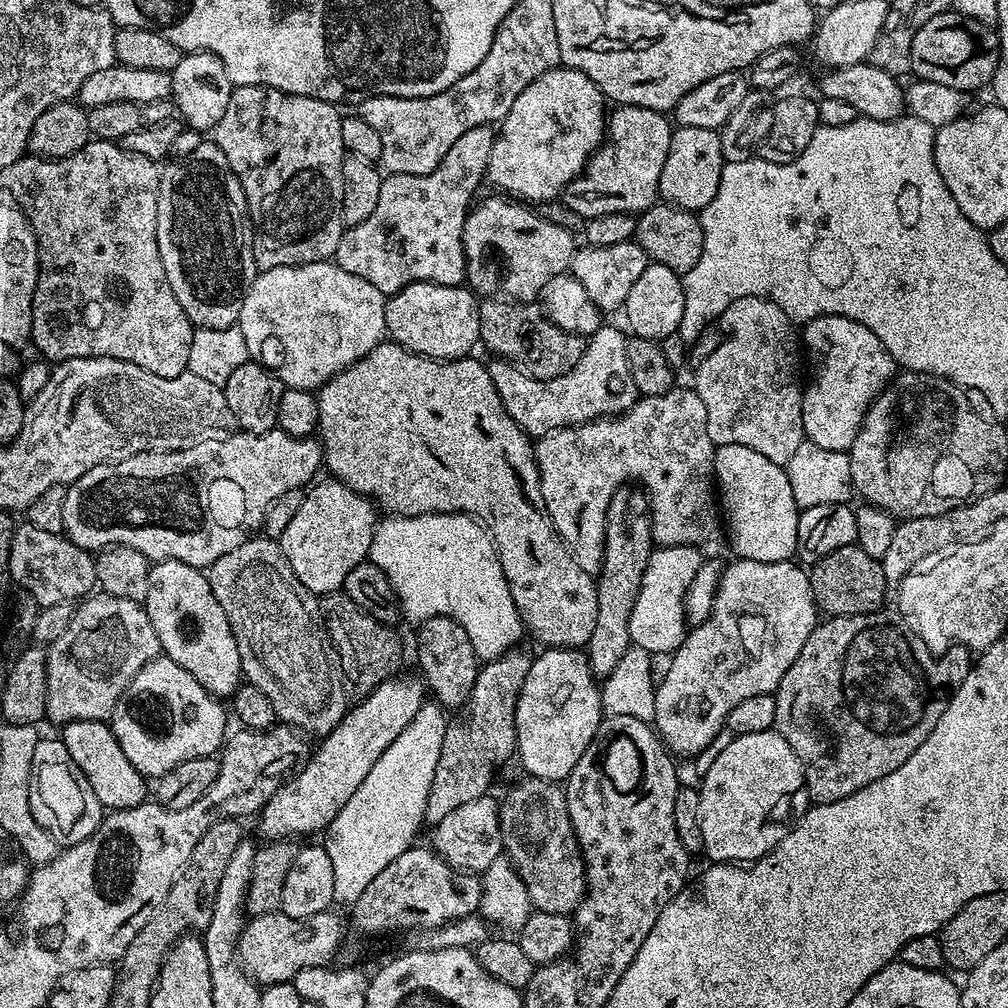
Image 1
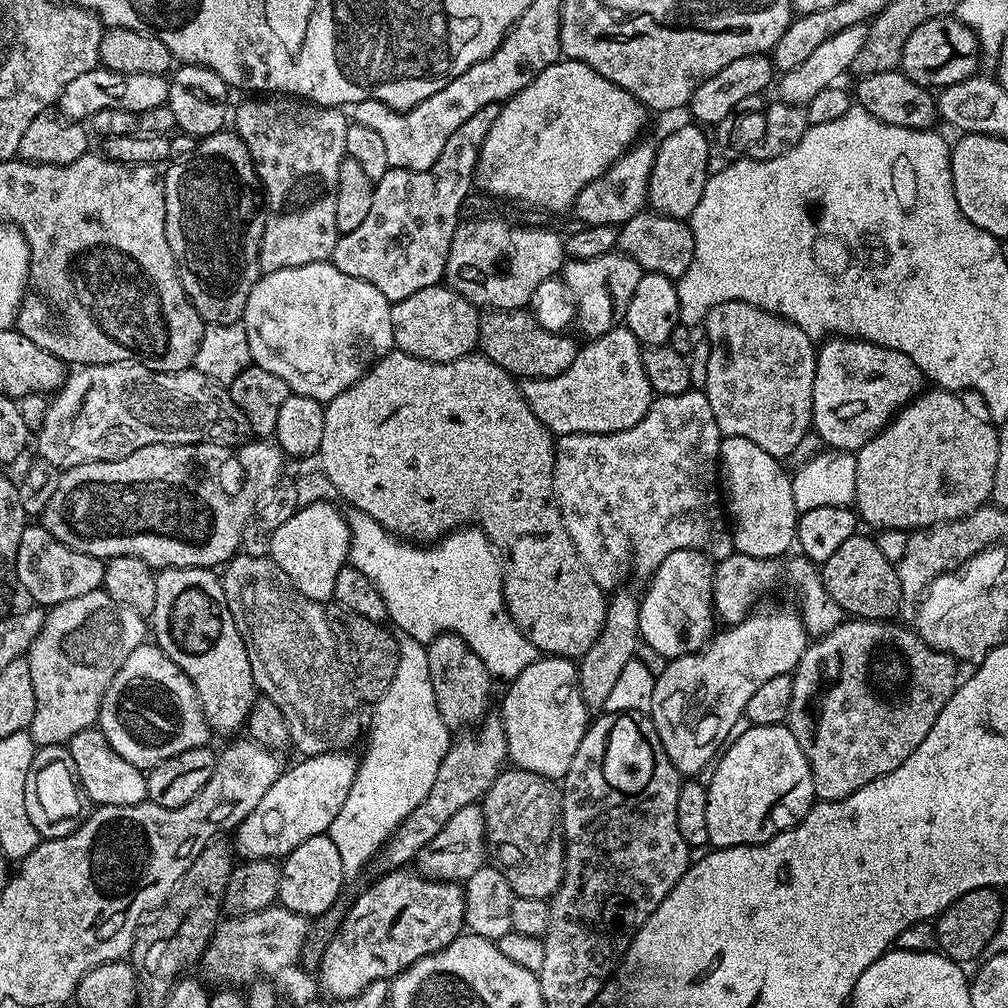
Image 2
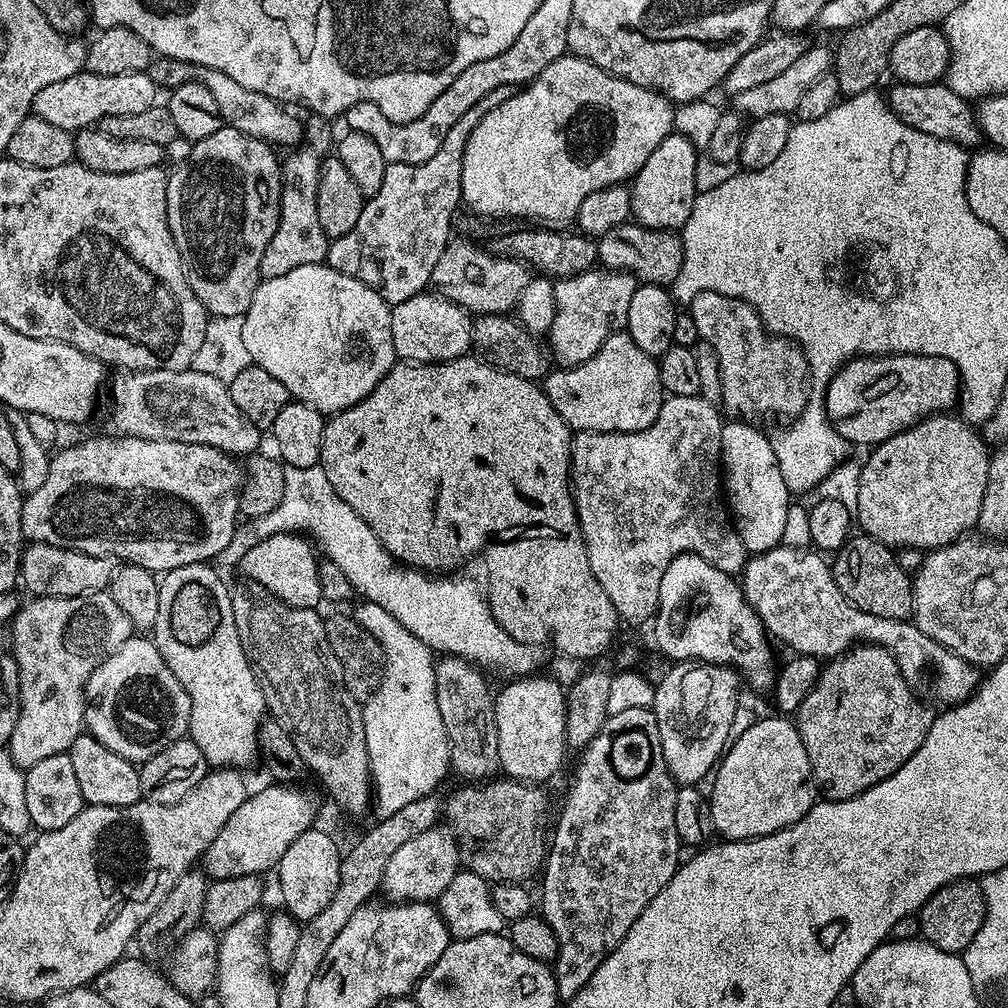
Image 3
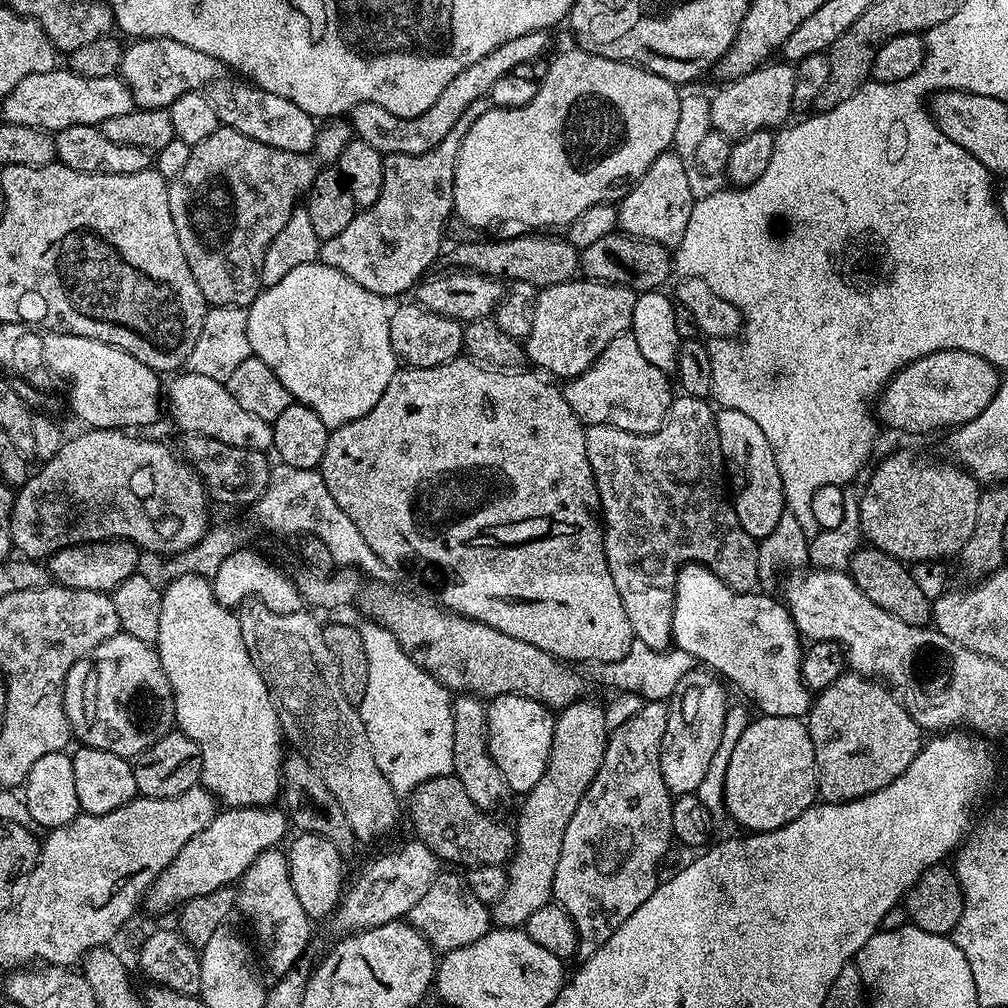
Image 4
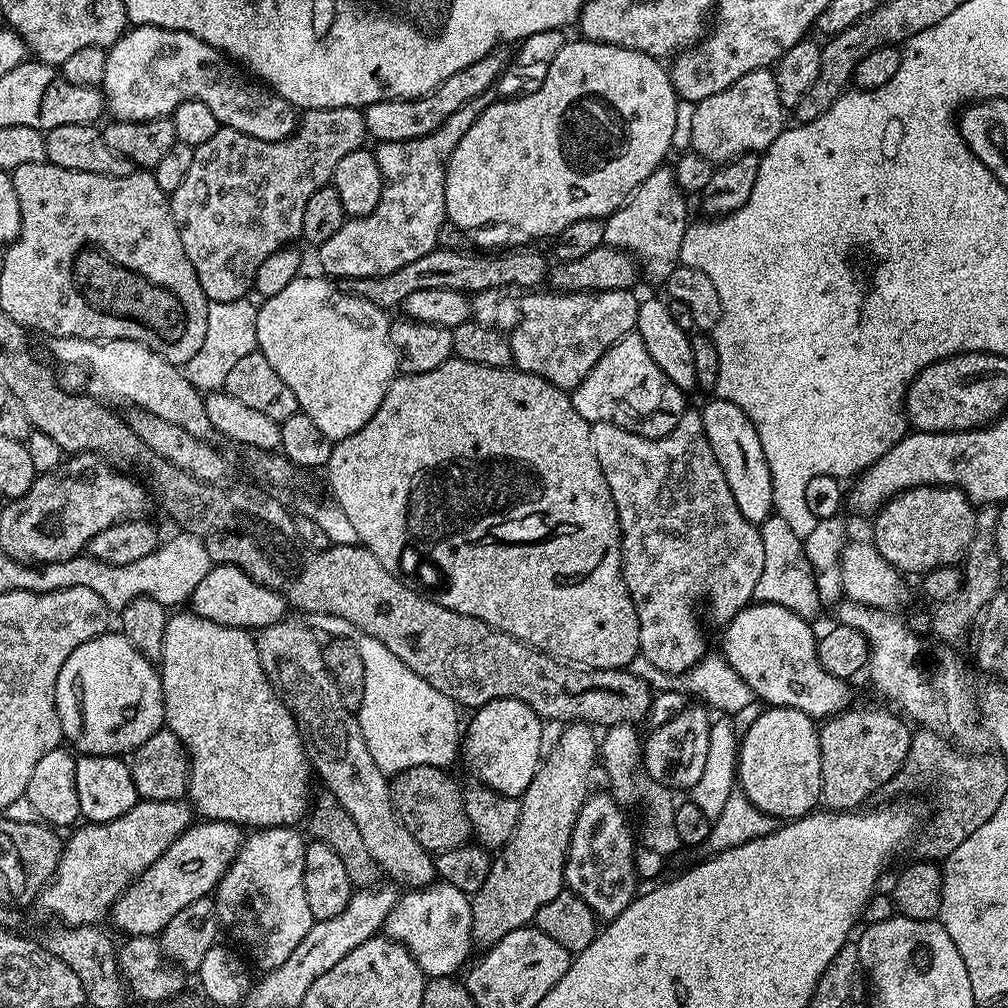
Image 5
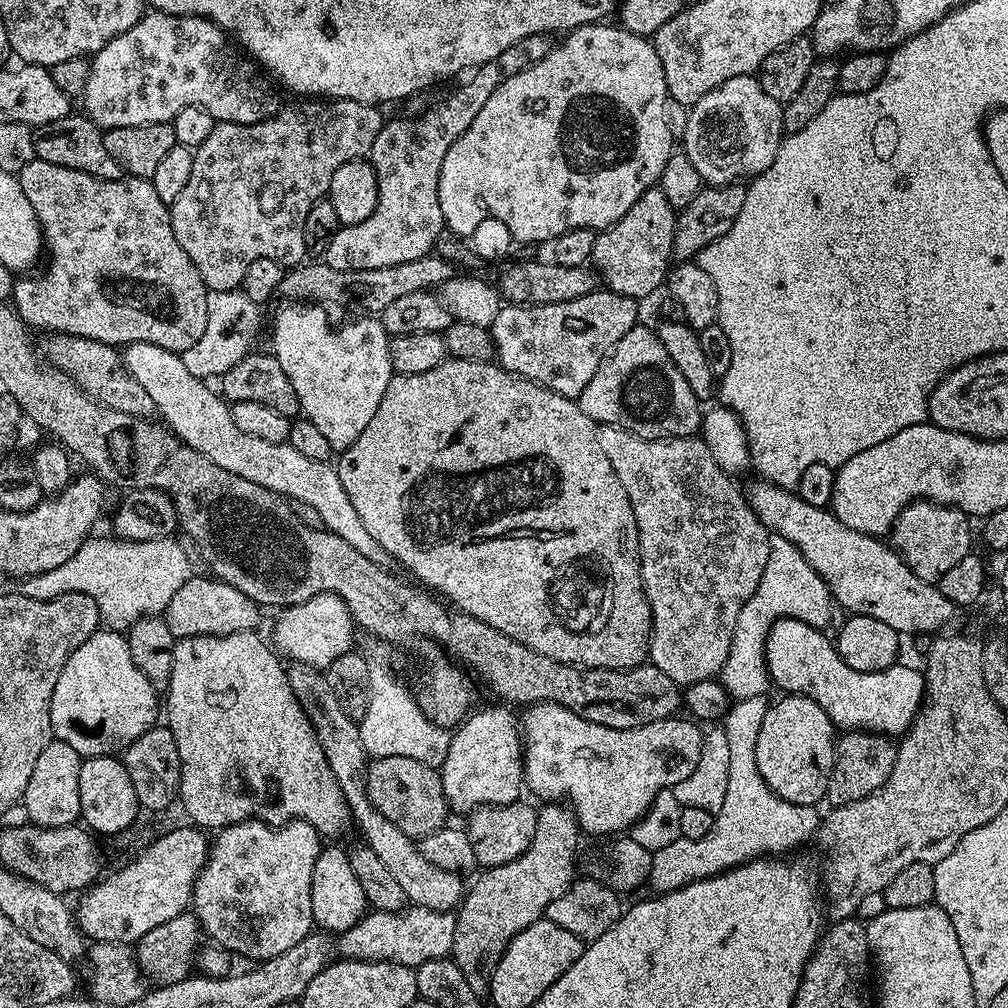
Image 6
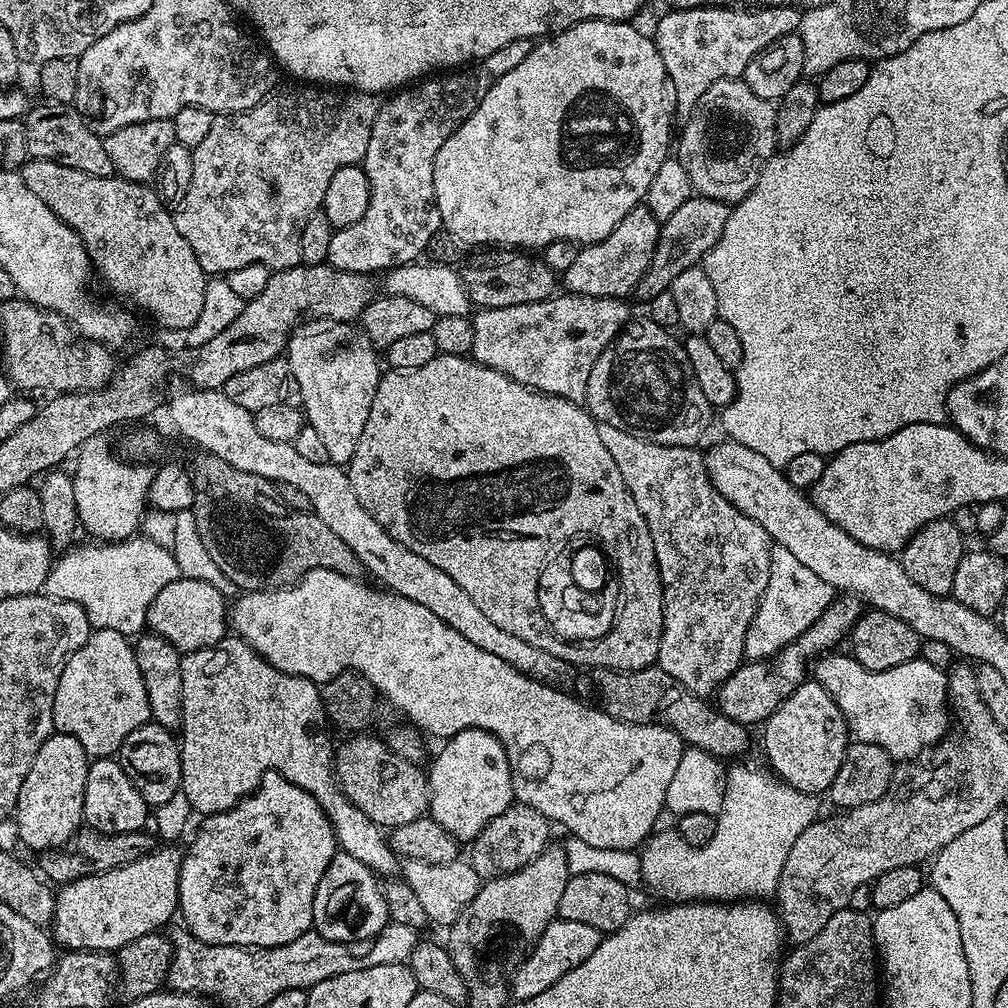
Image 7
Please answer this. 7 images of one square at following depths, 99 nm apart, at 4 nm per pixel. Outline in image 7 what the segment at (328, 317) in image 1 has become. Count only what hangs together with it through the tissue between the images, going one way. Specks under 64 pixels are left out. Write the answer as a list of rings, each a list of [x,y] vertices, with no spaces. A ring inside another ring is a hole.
[[[328,322],[317,328],[320,328],[317,332],[293,332],[288,337],[286,358],[290,362],[290,370],[294,370],[294,378],[298,378],[300,404],[307,427],[313,428],[320,436],[320,440],[323,440],[331,463],[347,466],[350,458],[354,458],[358,438],[362,438],[366,417],[370,415],[370,405],[374,402],[374,394],[378,390],[378,382],[382,375],[382,360],[381,357],[380,360],[376,357],[379,356],[377,349],[373,348],[371,342],[351,323]]]

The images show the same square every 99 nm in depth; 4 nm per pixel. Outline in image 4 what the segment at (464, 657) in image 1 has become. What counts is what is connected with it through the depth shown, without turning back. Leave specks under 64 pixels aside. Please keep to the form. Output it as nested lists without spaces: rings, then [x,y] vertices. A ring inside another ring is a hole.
[[[460,694],[452,701],[452,718],[454,720],[454,774],[458,782],[462,782],[462,790],[466,790],[470,802],[483,812],[495,813],[510,797],[510,789],[506,778],[502,778],[502,770],[494,762],[488,749],[488,710],[481,697],[471,694]]]

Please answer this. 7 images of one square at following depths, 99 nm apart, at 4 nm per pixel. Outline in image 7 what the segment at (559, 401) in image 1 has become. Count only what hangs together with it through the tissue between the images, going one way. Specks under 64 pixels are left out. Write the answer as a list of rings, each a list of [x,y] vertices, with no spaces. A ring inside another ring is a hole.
[[[647,318],[635,320],[624,325],[616,339],[600,355],[598,362],[594,362],[594,370],[590,370],[590,382],[584,395],[588,411],[597,424],[618,426],[618,430],[634,434],[634,438],[642,438],[646,442],[683,448],[699,445],[708,423],[711,420],[713,423],[714,409],[710,402],[706,402],[706,394],[702,394],[698,382],[694,382],[690,362],[682,350],[681,341],[675,340],[669,329],[658,326]]]

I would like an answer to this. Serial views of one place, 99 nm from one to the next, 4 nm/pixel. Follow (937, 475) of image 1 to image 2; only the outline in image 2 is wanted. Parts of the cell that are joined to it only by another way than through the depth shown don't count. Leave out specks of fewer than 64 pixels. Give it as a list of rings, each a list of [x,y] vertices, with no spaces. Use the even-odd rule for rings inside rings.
[[[940,386],[931,390],[933,392],[921,391],[915,400],[908,401],[873,440],[855,453],[857,488],[854,508],[859,519],[873,524],[873,529],[931,528],[934,524],[946,524],[949,520],[969,516],[991,501],[994,470],[998,470],[999,431],[981,413],[980,417],[971,412],[957,393]]]

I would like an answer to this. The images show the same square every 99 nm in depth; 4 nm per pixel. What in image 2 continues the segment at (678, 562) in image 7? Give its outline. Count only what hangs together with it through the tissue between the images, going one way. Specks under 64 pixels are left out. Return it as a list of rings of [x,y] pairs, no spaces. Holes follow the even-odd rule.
[[[689,390],[673,396],[656,396],[642,422],[630,426],[630,430],[610,434],[583,432],[556,440],[552,475],[556,507],[576,553],[598,587],[619,589],[631,572],[651,578],[674,550],[702,552],[716,562],[734,551],[730,520],[718,491],[721,439],[703,391]]]

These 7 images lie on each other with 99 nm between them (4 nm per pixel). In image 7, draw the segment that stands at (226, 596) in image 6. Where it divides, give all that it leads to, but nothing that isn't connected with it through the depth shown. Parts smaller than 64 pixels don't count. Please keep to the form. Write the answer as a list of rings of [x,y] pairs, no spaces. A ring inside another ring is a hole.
[[[184,574],[158,590],[154,602],[150,602],[146,628],[151,635],[166,638],[182,654],[202,650],[225,639],[230,628],[230,604],[210,581]]]

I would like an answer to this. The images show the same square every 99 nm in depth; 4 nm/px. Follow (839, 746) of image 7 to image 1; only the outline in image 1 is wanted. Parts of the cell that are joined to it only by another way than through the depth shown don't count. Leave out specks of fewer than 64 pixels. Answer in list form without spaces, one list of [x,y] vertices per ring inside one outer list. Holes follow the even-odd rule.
[[[769,730],[756,733],[742,733],[733,735],[733,739],[717,754],[712,760],[712,765],[708,768],[708,773],[704,776],[704,785],[700,788],[700,840],[704,843],[704,852],[709,856],[709,861],[712,862],[751,862],[760,859],[761,856],[771,852],[772,849],[780,845],[780,839],[784,837],[785,829],[779,828],[776,824],[764,824],[772,816],[772,808],[776,808],[783,802],[787,796],[792,796],[796,791],[805,787],[804,782],[804,765],[800,759],[794,754],[794,750],[790,746],[790,742],[778,730]]]

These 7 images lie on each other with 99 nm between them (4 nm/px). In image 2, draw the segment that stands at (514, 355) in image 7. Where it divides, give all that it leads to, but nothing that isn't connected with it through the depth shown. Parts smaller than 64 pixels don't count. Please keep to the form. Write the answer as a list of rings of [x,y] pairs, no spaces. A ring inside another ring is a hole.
[[[619,250],[602,254],[598,258],[585,260],[569,259],[562,269],[562,279],[570,290],[576,303],[575,323],[585,332],[585,337],[595,338],[606,334],[610,329],[617,327],[626,314],[626,306],[630,306],[630,298],[638,282],[642,270],[638,262]]]

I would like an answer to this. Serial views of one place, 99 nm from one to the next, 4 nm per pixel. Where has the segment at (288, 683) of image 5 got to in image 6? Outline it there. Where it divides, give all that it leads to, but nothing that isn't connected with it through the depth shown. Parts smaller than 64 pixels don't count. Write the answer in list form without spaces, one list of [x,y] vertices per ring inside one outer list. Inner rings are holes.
[[[293,663],[287,669],[288,681],[306,714],[306,718],[314,726],[318,742],[322,746],[322,754],[326,754],[326,762],[330,762],[330,770],[334,770],[334,778],[338,786],[342,786],[342,794],[346,798],[348,808],[352,812],[355,827],[360,827],[363,843],[378,854],[378,859],[390,870],[390,875],[402,885],[406,898],[415,907],[429,908],[452,912],[459,909],[464,898],[466,884],[463,884],[461,873],[450,870],[438,870],[426,858],[422,858],[419,847],[413,837],[402,834],[394,822],[382,818],[378,810],[370,802],[366,787],[366,753],[360,737],[360,725],[342,714],[342,706],[334,698],[330,686],[324,680],[324,673],[318,668],[308,668],[305,664]]]

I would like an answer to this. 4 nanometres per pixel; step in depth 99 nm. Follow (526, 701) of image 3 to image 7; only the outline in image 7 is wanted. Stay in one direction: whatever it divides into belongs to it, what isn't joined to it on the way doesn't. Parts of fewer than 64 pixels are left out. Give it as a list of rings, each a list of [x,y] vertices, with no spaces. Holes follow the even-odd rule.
[[[471,728],[462,730],[458,734],[447,737],[443,741],[440,753],[432,760],[432,765],[427,765],[428,773],[428,812],[432,820],[442,826],[458,842],[471,842],[476,835],[502,810],[506,810],[514,802],[512,795],[512,779],[510,778],[510,762],[506,758],[506,750],[494,734],[486,730]]]

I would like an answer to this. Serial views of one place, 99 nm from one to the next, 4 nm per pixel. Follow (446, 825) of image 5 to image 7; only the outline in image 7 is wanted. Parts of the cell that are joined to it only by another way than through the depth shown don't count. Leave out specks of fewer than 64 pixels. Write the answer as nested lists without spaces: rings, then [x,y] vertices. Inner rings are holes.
[[[356,734],[345,740],[334,752],[334,779],[366,818],[391,830],[428,812],[428,773],[420,764],[394,754],[383,739],[375,740],[372,734]]]

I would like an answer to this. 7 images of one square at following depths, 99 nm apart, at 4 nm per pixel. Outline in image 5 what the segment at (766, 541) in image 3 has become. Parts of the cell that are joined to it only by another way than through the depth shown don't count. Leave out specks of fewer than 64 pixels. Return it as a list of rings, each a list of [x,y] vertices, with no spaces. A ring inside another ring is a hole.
[[[712,398],[702,408],[700,417],[710,450],[714,450],[714,458],[718,458],[718,466],[722,466],[726,474],[730,494],[734,494],[734,502],[738,502],[742,518],[757,526],[763,524],[764,519],[774,512],[774,482],[770,478],[770,466],[766,462],[766,454],[762,454],[762,442],[754,422],[750,422],[750,418],[746,418],[746,414],[734,406],[734,402],[719,398]]]

